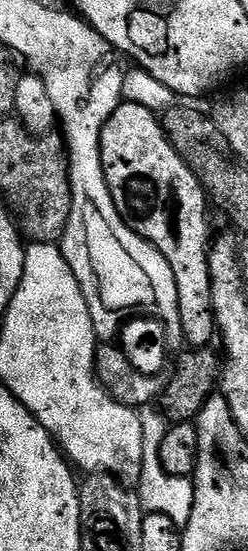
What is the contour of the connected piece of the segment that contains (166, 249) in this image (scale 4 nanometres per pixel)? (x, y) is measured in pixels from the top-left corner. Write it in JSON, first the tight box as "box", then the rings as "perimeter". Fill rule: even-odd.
{"box":[101,102,217,349],"perimeter":[[[122,102],[121,106],[115,109],[115,113],[111,113],[101,134],[101,160],[107,189],[119,213],[124,217],[125,224],[137,235],[142,235],[155,249],[159,249],[159,253],[167,257],[171,265],[171,273],[175,273],[177,304],[185,334],[185,343],[193,349],[212,344],[212,339],[213,342],[215,339],[217,322],[211,305],[211,277],[209,276],[209,248],[211,246],[209,207],[211,208],[211,203],[201,182],[195,177],[195,173],[191,173],[191,169],[185,164],[181,154],[169,143],[162,120],[143,105],[134,103]]]}

